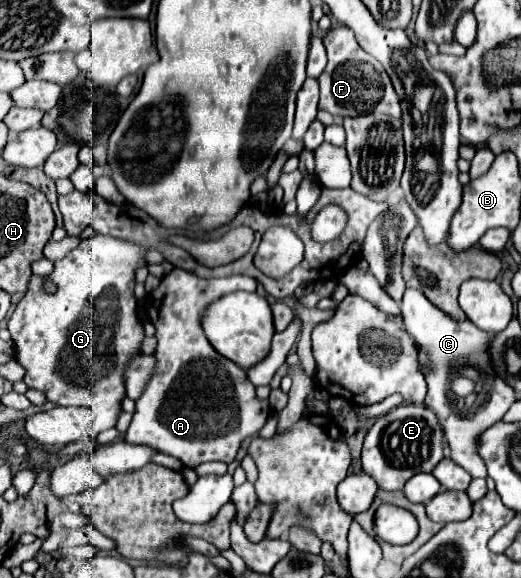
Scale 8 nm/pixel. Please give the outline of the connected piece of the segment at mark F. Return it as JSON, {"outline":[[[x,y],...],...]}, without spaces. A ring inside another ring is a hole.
{"outline":[[[347,26],[331,28],[327,36],[323,38],[325,50],[327,50],[327,66],[323,74],[319,76],[321,84],[321,100],[319,108],[331,112],[333,116],[361,116],[369,112],[381,112],[389,116],[401,116],[399,98],[393,90],[393,84],[381,66],[379,60],[375,60],[371,54],[367,54],[355,40],[353,32]],[[369,80],[379,80],[379,86],[369,84]]]}

